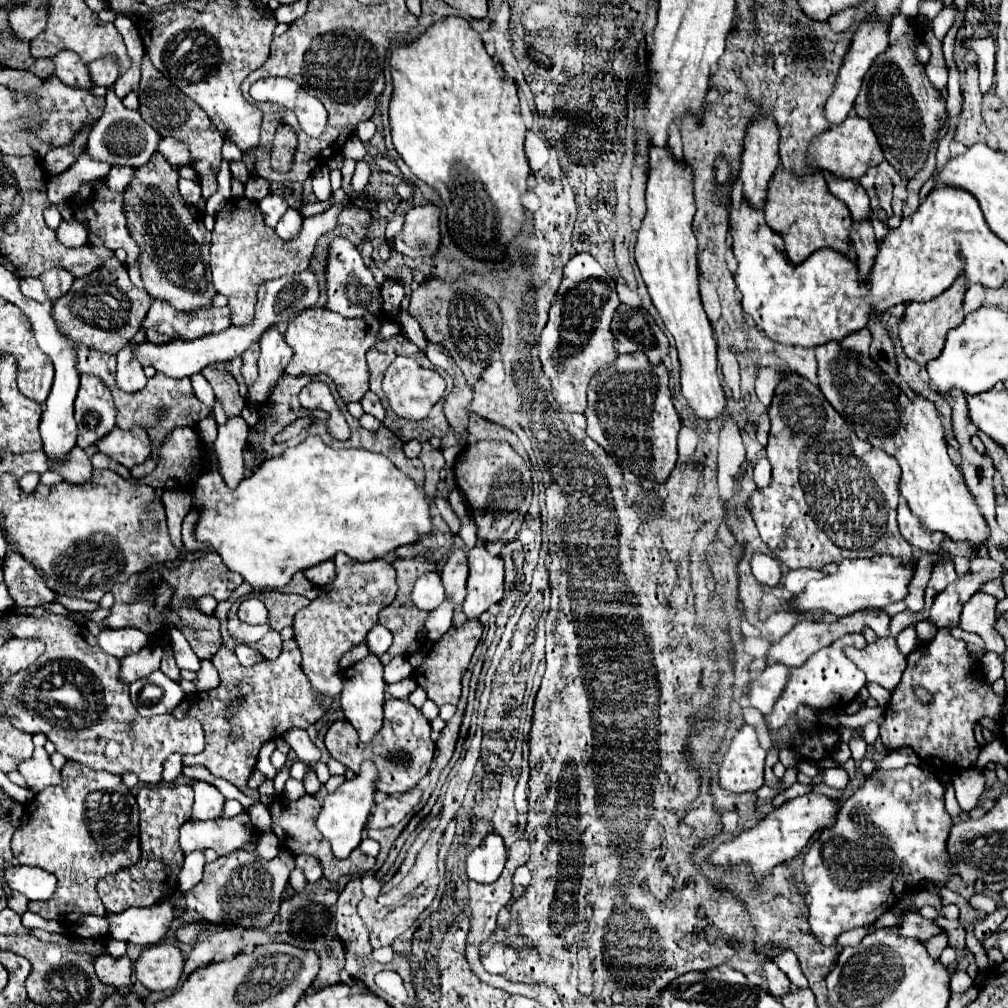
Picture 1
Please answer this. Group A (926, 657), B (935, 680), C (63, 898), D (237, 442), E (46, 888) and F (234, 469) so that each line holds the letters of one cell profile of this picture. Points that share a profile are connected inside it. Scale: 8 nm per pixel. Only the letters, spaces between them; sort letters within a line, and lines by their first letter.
A B
C
D F
E

